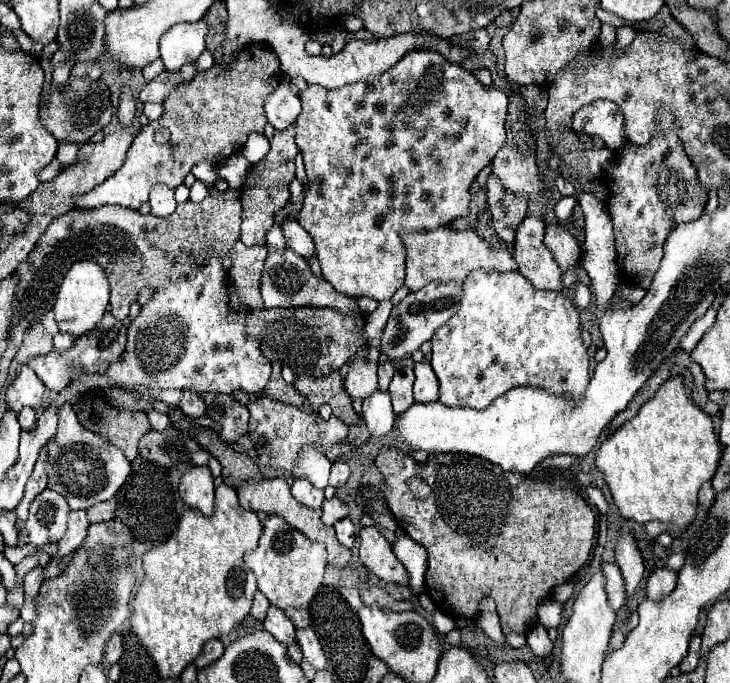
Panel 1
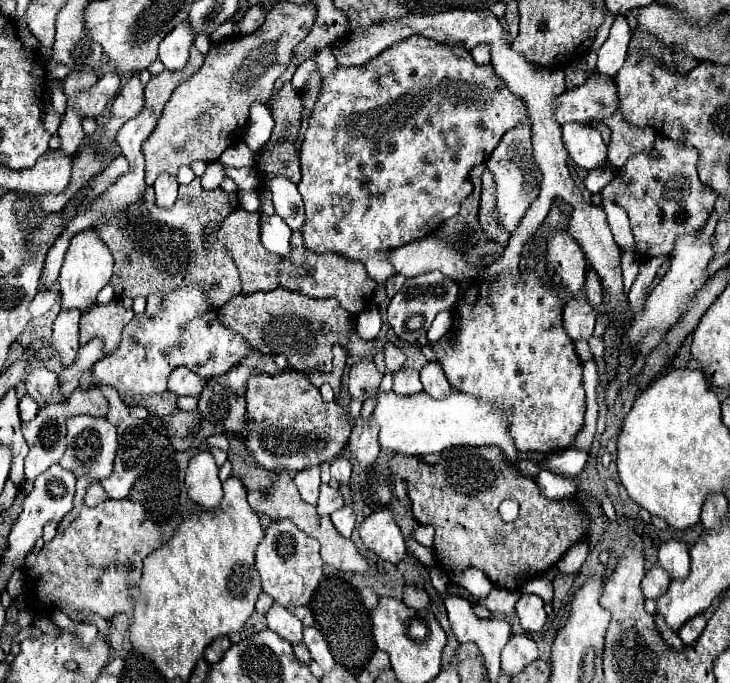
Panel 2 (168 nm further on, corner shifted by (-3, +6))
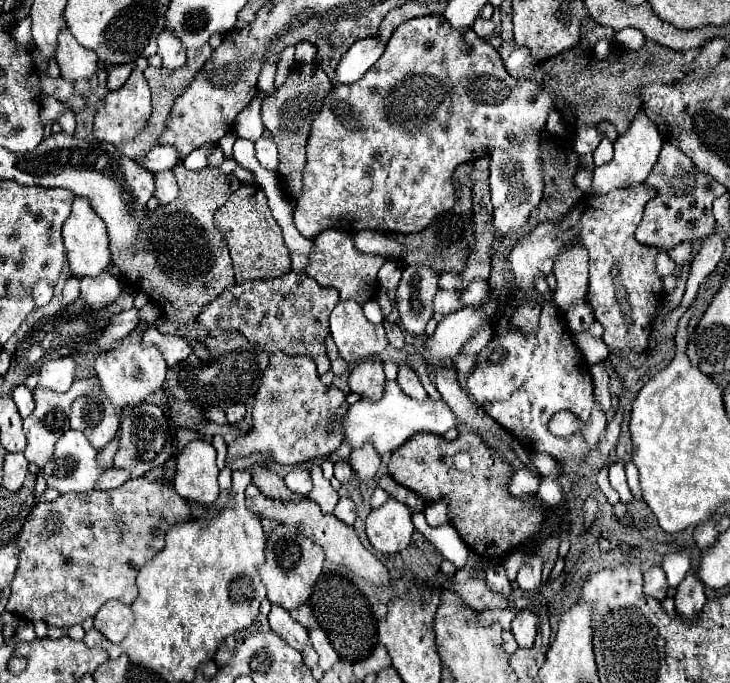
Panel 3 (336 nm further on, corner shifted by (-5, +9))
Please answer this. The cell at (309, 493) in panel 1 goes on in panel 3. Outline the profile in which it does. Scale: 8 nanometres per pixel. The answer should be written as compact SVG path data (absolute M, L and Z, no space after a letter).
M307 467L291 469L291 473L285 477L285 483L293 493L299 493L303 497L307 497L309 491L313 489L313 481L309 479L309 469Z

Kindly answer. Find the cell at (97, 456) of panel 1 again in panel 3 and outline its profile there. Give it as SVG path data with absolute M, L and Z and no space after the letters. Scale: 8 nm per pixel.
M95 391L91 395L79 397L73 403L73 409L69 415L71 429L83 431L89 443L97 451L103 451L117 435L121 411L123 409L109 403L103 391Z

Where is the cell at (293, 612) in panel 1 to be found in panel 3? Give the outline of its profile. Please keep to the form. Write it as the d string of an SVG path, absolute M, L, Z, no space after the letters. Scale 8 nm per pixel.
M307 603L301 605L301 607L297 607L297 609L293 609L291 615L293 615L297 621L301 621L303 627L307 627L307 629L315 629L315 627L317 627L317 619L315 619L315 615L313 615L313 611L311 611L311 607L309 607Z

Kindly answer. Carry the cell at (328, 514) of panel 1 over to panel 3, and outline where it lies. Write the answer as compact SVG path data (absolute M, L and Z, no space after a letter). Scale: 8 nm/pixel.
M315 465L315 467L311 469L311 479L313 479L313 491L311 491L309 499L317 501L317 503L321 505L321 511L323 511L323 513L331 513L331 511L335 509L337 501L339 501L337 491L335 491L335 489L331 487L331 483L323 477L319 465Z

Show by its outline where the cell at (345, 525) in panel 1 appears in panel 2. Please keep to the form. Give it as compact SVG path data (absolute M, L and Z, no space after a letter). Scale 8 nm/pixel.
M343 506L343 508L335 510L335 512L331 514L331 520L333 520L335 528L339 530L339 534L343 534L345 538L351 536L351 530L353 530L353 526L355 526L355 514L353 514L353 510L351 510L349 506Z

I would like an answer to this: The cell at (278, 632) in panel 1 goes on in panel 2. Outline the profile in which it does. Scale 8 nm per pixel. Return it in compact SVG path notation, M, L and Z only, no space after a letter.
M273 604L267 612L267 626L277 632L281 638L285 638L291 644L299 644L303 640L303 624L297 616L293 616L287 608Z

